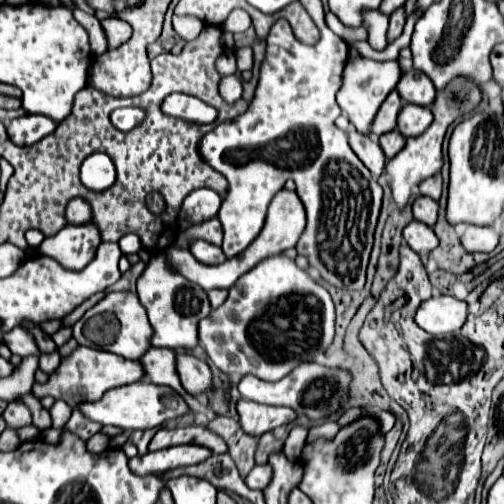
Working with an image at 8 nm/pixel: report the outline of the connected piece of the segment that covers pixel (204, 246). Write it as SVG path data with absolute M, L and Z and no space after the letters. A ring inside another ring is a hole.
M192 241L190 253L204 265L220 265L226 261L226 255L222 253L222 249L206 241Z

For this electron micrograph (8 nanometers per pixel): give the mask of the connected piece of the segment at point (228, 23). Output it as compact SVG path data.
M234 9L228 19L224 21L222 29L224 31L230 31L230 33L244 33L248 27L250 27L250 15L244 11L244 9Z

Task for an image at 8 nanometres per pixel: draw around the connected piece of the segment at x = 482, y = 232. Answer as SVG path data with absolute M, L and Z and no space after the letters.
M466 227L460 243L470 253L490 253L498 245L498 233L492 227Z

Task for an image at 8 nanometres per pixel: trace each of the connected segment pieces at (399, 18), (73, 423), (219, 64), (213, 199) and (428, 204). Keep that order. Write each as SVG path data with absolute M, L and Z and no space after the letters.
M400 7L400 11L394 11L390 15L390 29L388 29L388 43L392 43L396 37L400 37L402 27L406 23L406 9Z
M76 407L76 409L72 411L70 421L66 423L66 429L70 429L72 433L76 433L76 435L82 437L82 439L90 439L94 433L98 433L98 431L102 429L102 425L96 423L96 421L92 421L92 419L88 419L88 417Z
M224 51L224 55L216 61L216 69L220 71L220 75L232 75L236 73L236 57L232 51Z
M196 189L184 199L184 205L182 205L178 217L196 225L196 223L202 223L206 219L216 217L216 213L220 209L220 203L222 203L222 197L216 195L216 191Z
M418 197L412 203L412 213L414 213L416 221L422 221L428 227L434 227L436 217L438 217L438 203L434 199L428 199L428 197Z

